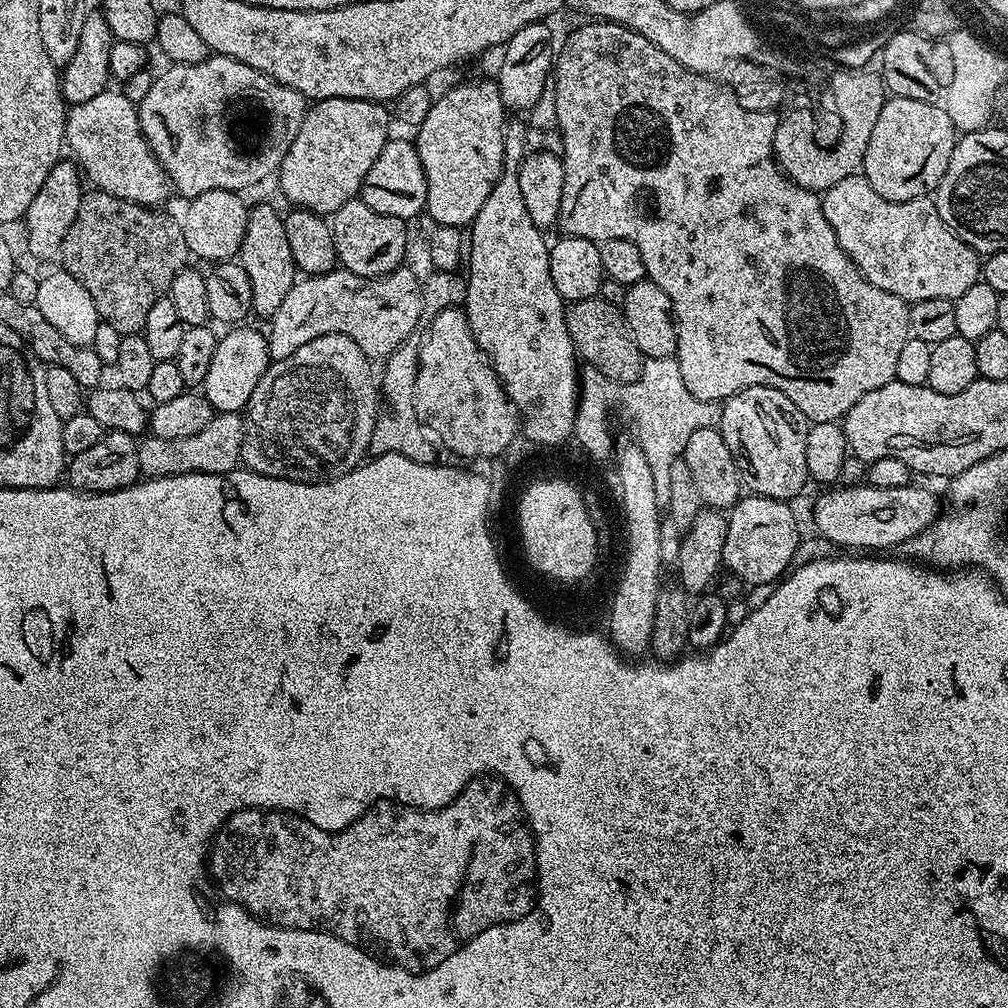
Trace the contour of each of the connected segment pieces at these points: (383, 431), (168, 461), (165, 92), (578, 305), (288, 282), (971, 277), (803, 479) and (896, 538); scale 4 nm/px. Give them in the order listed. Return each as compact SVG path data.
M408 351L393 352L391 356L383 361L382 400L383 403L384 400L388 403L388 413L385 416L384 413L377 415L370 448L378 456L393 452L394 454L402 454L419 464L431 464L434 460L434 456L432 456L433 441L421 428L412 401L414 398L414 385L416 385L416 352Z
M216 412L212 420L198 434L186 438L158 438L149 435L138 444L138 462L145 477L177 476L187 472L224 474L240 464L244 441L244 417L239 412Z
M210 54L197 64L169 63L167 67L168 69L161 76L157 75L153 79L150 94L146 94L146 98L142 98L138 111L142 134L146 138L148 145L152 147L152 153L158 158L160 165L164 167L164 173L168 175L171 187L175 191L177 188L184 195L184 198L201 196L210 190L222 190L223 192L240 194L245 191L243 188L252 188L255 184L262 183L267 176L275 177L282 158L286 158L286 154L290 150L290 142L294 142L294 138L298 138L298 130L302 130L304 116L309 110L309 101L304 99L303 94L290 86L282 86L276 80L271 80L266 74L254 70L254 66L246 66L246 62L238 62L229 56Z
M599 298L577 300L567 305L564 321L577 357L583 363L585 360L589 369L615 383L634 382L642 374L646 358L638 350L624 321L624 313L617 305Z
M252 204L248 210L246 234L238 253L238 262L250 274L252 312L270 318L282 306L286 294L296 285L298 269L294 254L290 254L290 241L286 238L284 216L268 204Z
M863 174L842 178L834 186L823 193L822 203L826 222L834 230L842 250L854 262L854 266L878 290L886 290L905 302L915 302L926 298L946 298L955 301L970 286L974 286L982 276L981 257L962 238L955 236L942 222L942 214L938 214L936 201L932 198L894 202L882 198L874 186Z
M754 386L742 390L728 397L721 407L718 427L722 438L726 438L726 446L730 446L730 454L734 454L734 462L740 471L743 487L749 493L792 502L795 501L795 496L803 490L804 484L809 483L806 470L806 434L810 424L804 419L798 406L794 406L794 402L786 398L786 394L766 386Z
M861 482L821 491L824 493L812 508L815 531L840 550L888 550L884 548L907 545L908 541L925 532L942 512L941 501L940 504L936 501L935 494L928 488L919 488L918 484L876 488Z

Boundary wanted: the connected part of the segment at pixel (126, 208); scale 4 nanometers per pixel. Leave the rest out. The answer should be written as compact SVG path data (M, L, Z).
M88 190L78 206L74 223L70 230L66 230L59 259L64 260L63 271L74 274L74 278L86 286L90 298L94 298L94 306L103 323L114 326L114 330L125 334L140 334L146 326L146 314L150 314L150 306L168 295L174 278L189 263L190 253L186 238L182 238L179 219L175 215L167 216L164 210L156 206L135 204L114 198L114 194Z

